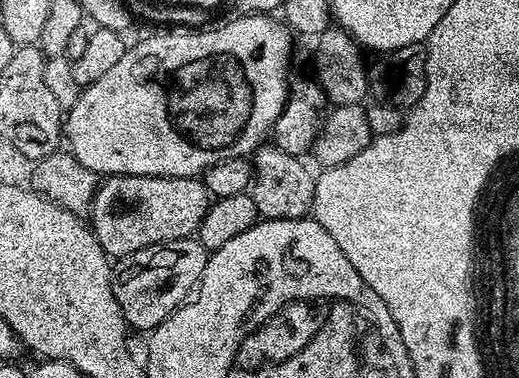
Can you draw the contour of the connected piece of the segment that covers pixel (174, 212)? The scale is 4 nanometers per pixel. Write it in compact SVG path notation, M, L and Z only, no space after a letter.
M109 176L96 189L90 227L110 258L123 258L146 246L195 237L210 197L203 179L194 176Z

